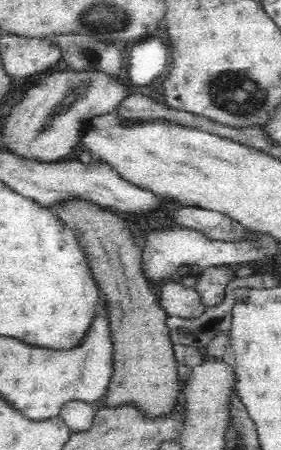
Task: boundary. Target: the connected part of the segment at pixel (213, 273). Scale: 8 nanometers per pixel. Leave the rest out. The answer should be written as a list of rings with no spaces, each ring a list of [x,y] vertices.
[[[229,265],[209,267],[197,276],[196,291],[205,306],[221,304],[225,296],[225,288],[231,280],[235,280],[235,268]]]

